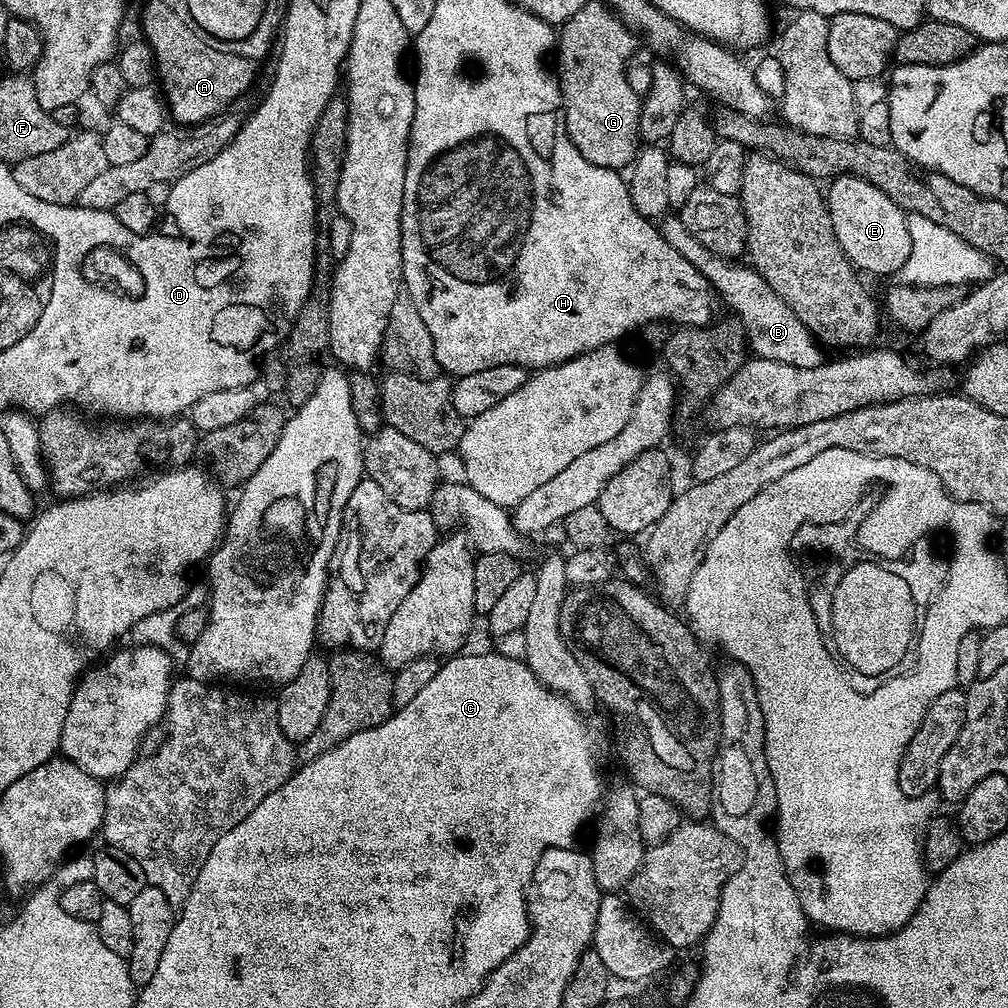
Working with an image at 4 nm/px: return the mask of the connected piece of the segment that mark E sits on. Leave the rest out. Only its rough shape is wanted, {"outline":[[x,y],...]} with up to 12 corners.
{"outline":[[854,175],[825,204],[857,271],[890,276],[911,261],[907,213]]}

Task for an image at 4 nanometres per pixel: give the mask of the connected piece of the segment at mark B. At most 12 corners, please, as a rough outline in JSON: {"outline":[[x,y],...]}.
{"outline":[[679,215],[662,238],[708,280],[757,359],[813,369],[819,341],[755,268]]}

